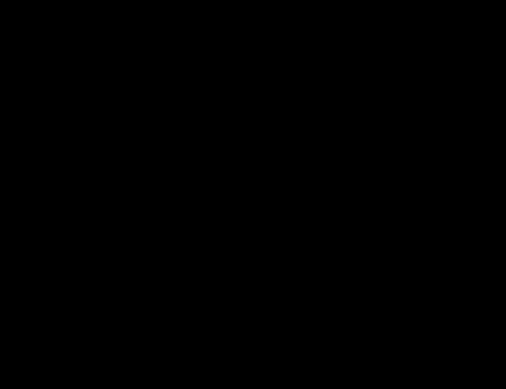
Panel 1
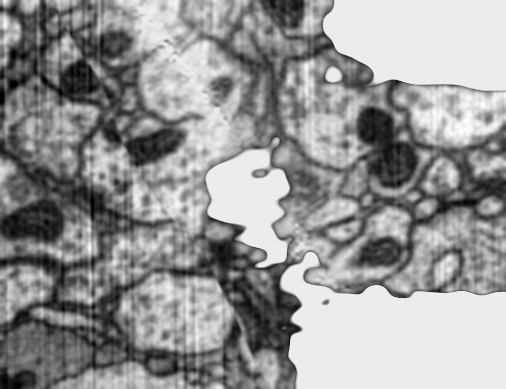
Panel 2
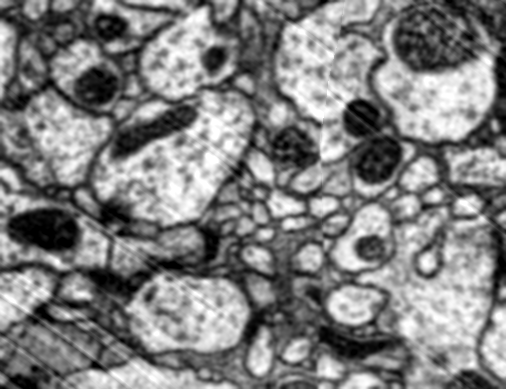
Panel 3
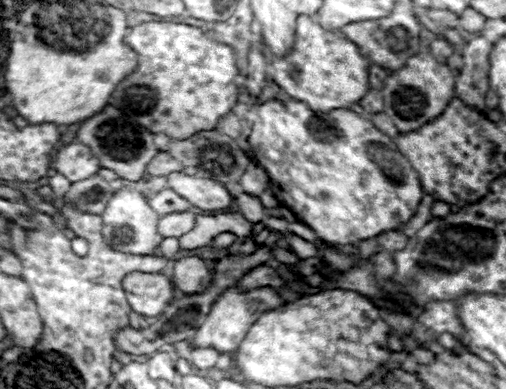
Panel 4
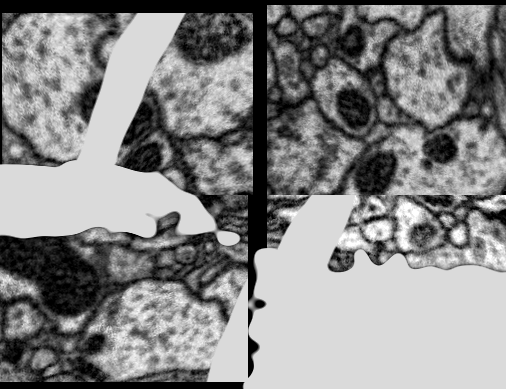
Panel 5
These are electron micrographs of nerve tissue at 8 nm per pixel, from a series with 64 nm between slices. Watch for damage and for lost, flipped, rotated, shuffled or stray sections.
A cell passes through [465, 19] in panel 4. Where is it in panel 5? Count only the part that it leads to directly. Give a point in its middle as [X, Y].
[287, 26]

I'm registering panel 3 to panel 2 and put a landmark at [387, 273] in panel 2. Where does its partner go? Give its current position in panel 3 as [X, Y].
[370, 268]

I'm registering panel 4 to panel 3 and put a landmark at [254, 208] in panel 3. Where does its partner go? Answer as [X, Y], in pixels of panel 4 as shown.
[260, 225]

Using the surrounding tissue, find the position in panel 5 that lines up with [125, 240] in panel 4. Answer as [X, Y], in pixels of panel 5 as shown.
[417, 240]

